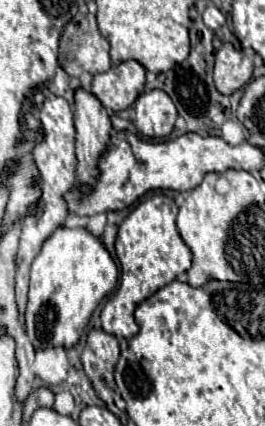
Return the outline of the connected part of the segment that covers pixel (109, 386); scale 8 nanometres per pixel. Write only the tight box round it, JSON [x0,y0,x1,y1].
[82,330,118,404]

